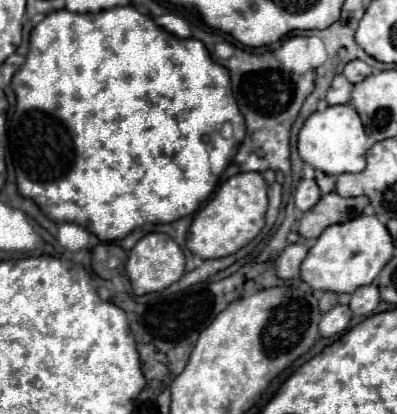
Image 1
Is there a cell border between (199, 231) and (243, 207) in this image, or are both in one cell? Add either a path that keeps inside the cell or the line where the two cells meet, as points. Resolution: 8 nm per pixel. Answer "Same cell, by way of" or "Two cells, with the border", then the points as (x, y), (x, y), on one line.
Same cell, by way of (228, 231), (248, 209)

